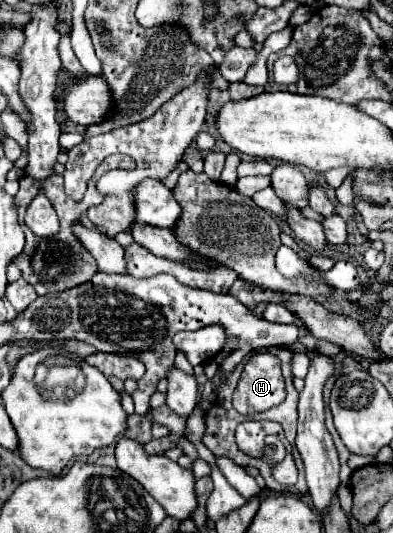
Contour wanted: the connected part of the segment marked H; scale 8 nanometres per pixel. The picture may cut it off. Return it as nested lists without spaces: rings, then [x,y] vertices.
[[[254,353],[244,365],[234,391],[234,409],[242,415],[268,411],[286,397],[280,359],[272,353]]]

